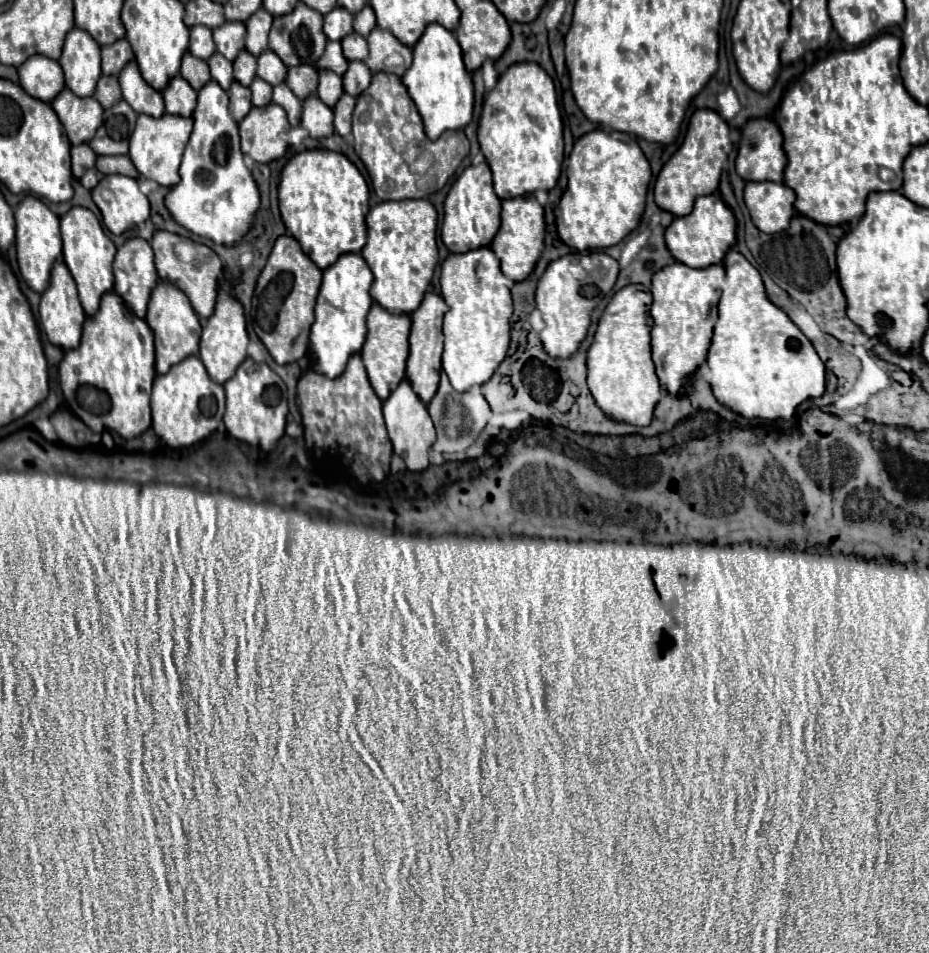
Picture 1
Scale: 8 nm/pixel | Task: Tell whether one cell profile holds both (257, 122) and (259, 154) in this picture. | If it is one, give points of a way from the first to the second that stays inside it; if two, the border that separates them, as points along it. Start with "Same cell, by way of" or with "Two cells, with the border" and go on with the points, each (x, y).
Same cell, by way of (258, 138)

